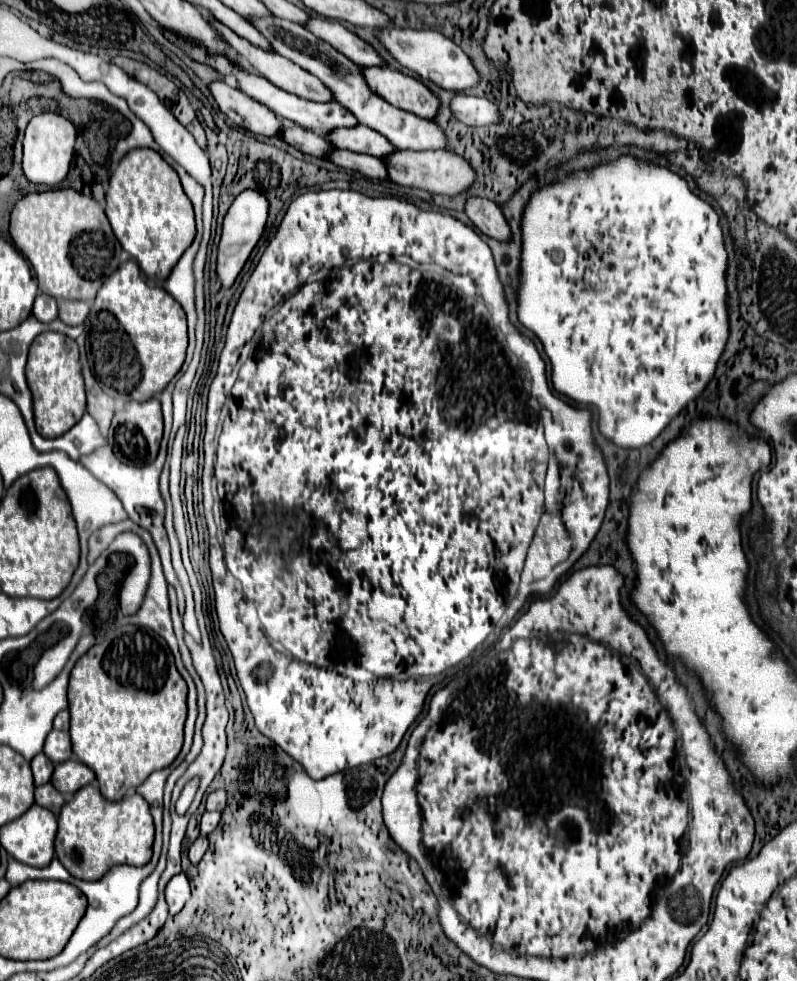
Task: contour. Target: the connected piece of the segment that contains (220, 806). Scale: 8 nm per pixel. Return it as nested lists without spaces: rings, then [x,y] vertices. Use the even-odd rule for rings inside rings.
[[[216,790],[216,792],[212,792],[212,794],[208,796],[208,800],[206,800],[206,810],[218,810],[218,812],[222,812],[222,810],[226,808],[226,800],[228,800],[226,790]]]

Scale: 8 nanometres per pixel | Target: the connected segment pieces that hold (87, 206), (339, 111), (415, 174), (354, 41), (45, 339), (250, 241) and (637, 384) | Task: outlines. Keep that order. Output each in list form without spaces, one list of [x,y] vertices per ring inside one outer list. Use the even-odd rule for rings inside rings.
[[[68,190],[26,194],[16,202],[10,236],[36,272],[40,292],[52,298],[94,300],[104,280],[120,266],[122,246],[116,240],[104,208],[94,198]]]
[[[166,34],[166,36],[168,36],[172,42],[176,42],[176,44],[188,48],[194,60],[198,60],[198,62],[208,62],[210,66],[214,66],[216,70],[220,70],[224,76],[234,74],[234,76],[238,78],[240,90],[248,92],[248,96],[256,98],[258,102],[262,102],[264,106],[268,106],[270,110],[274,110],[280,118],[286,118],[288,122],[294,122],[294,124],[298,124],[298,126],[302,126],[302,128],[306,128],[306,130],[314,130],[314,132],[318,132],[318,134],[330,134],[330,132],[334,132],[336,128],[354,128],[354,126],[358,126],[356,116],[354,116],[352,112],[348,112],[348,110],[346,110],[342,104],[338,104],[338,102],[320,104],[320,102],[304,100],[304,98],[300,98],[300,96],[294,96],[294,94],[290,94],[290,92],[284,92],[284,90],[276,88],[276,86],[270,84],[266,78],[256,76],[256,74],[252,74],[252,72],[248,72],[248,70],[232,70],[232,66],[228,66],[228,62],[220,62],[218,58],[208,58],[208,54],[204,54],[204,50],[192,50],[192,46],[188,46],[188,42],[180,42],[180,38],[176,38],[176,34]]]
[[[398,150],[392,154],[388,160],[388,170],[392,170],[392,182],[400,186],[410,186],[410,188],[420,188],[430,194],[440,194],[440,196],[458,196],[460,192],[468,190],[476,182],[476,172],[470,166],[470,162],[458,154],[446,152],[446,150]]]
[[[312,18],[306,28],[312,30],[312,34],[316,34],[318,38],[324,38],[328,44],[336,46],[336,50],[340,50],[360,66],[386,66],[386,60],[368,42],[344,28],[340,22]]]
[[[42,332],[36,336],[28,354],[26,378],[34,396],[34,420],[40,436],[58,438],[84,416],[86,388],[76,340],[66,338],[60,332]]]
[[[244,190],[232,202],[224,224],[222,224],[222,238],[218,244],[218,278],[222,280],[224,288],[230,288],[240,274],[242,266],[246,264],[252,248],[258,244],[268,220],[268,198],[258,190]]]
[[[622,155],[607,165],[584,169],[584,172],[578,172],[568,180],[556,180],[534,194],[526,208],[526,214],[523,214],[521,228],[520,268],[524,270],[524,274],[518,288],[517,315],[519,321],[530,328],[542,342],[544,352],[552,362],[554,388],[560,394],[576,400],[578,404],[596,406],[600,412],[600,432],[614,444],[622,448],[642,448],[650,444],[670,424],[670,420],[676,418],[686,408],[686,404],[706,388],[716,370],[716,362],[724,352],[724,342],[728,340],[728,306],[724,280],[728,254],[724,248],[716,210],[708,202],[692,194],[684,178],[680,178],[672,170],[650,162],[638,162],[630,155]]]

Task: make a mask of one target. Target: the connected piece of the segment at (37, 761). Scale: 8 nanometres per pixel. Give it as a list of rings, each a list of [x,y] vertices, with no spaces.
[[[38,754],[32,760],[32,772],[34,772],[34,784],[42,786],[42,784],[50,782],[52,772],[54,772],[54,762],[46,754]]]

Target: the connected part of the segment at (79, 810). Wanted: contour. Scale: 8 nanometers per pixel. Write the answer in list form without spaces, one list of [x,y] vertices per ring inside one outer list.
[[[98,786],[80,788],[58,816],[56,856],[64,868],[80,880],[100,880],[112,866],[144,866],[152,858],[154,822],[148,802],[138,794],[126,794],[120,802],[106,800]]]

